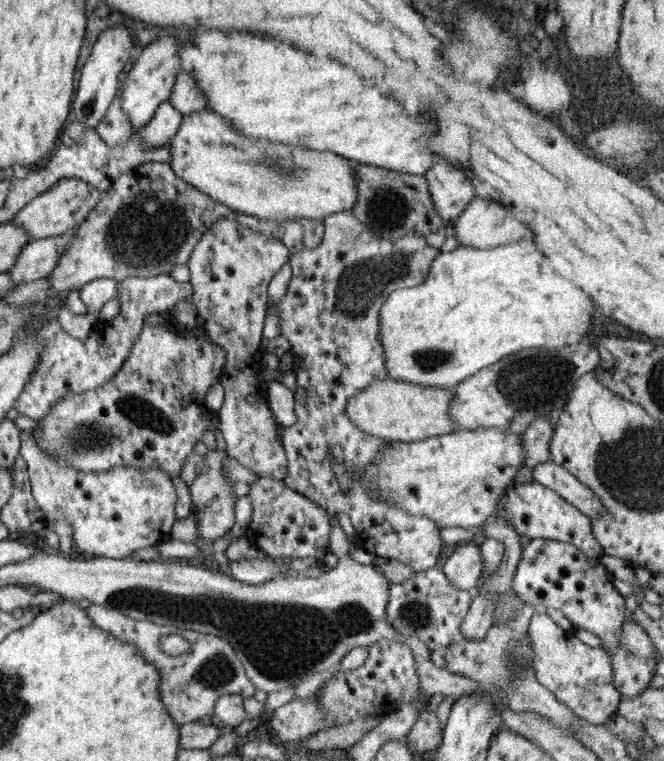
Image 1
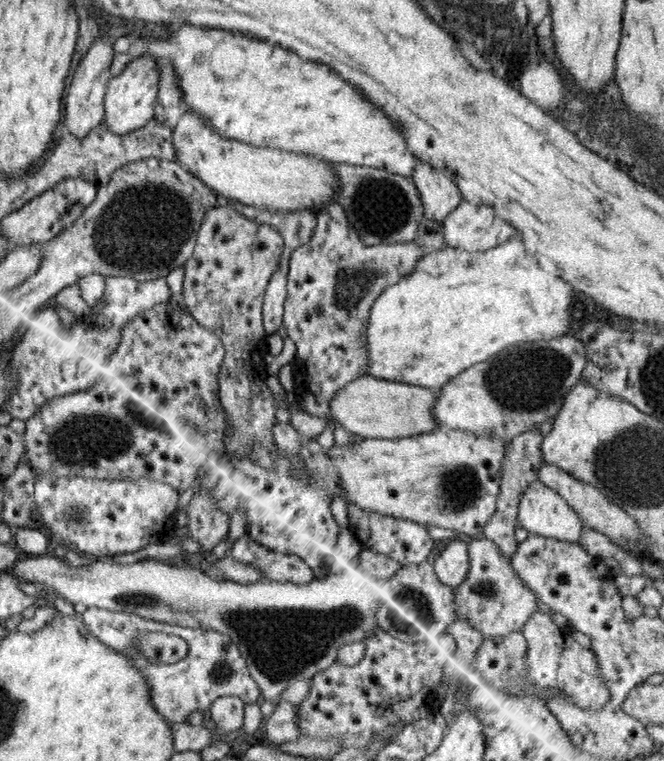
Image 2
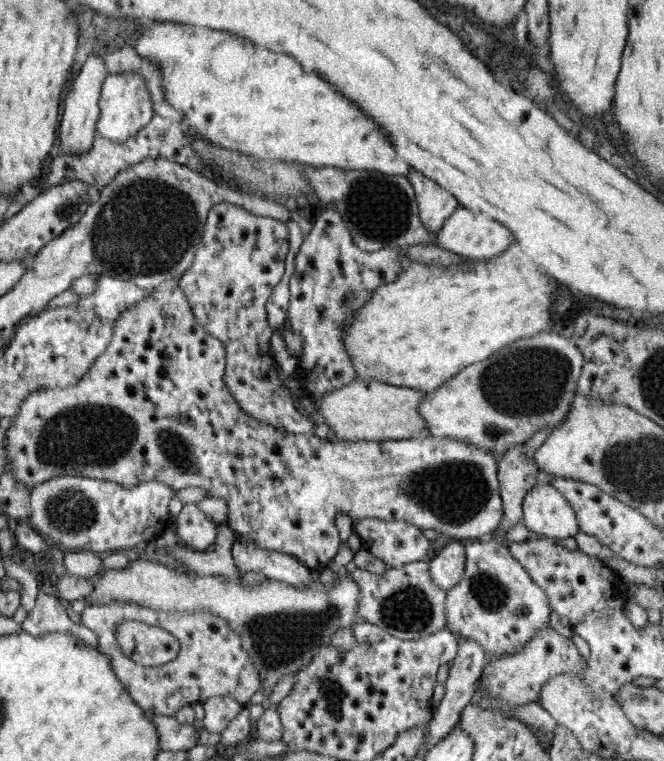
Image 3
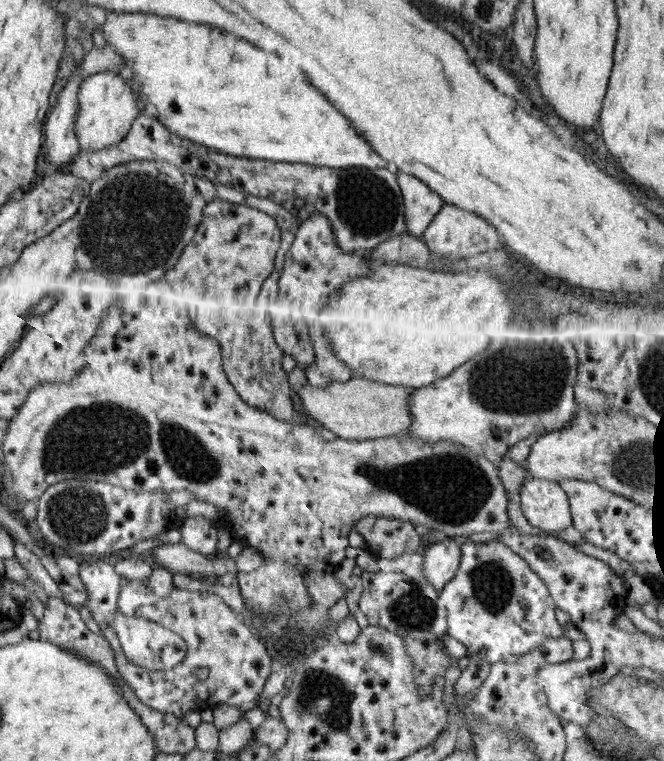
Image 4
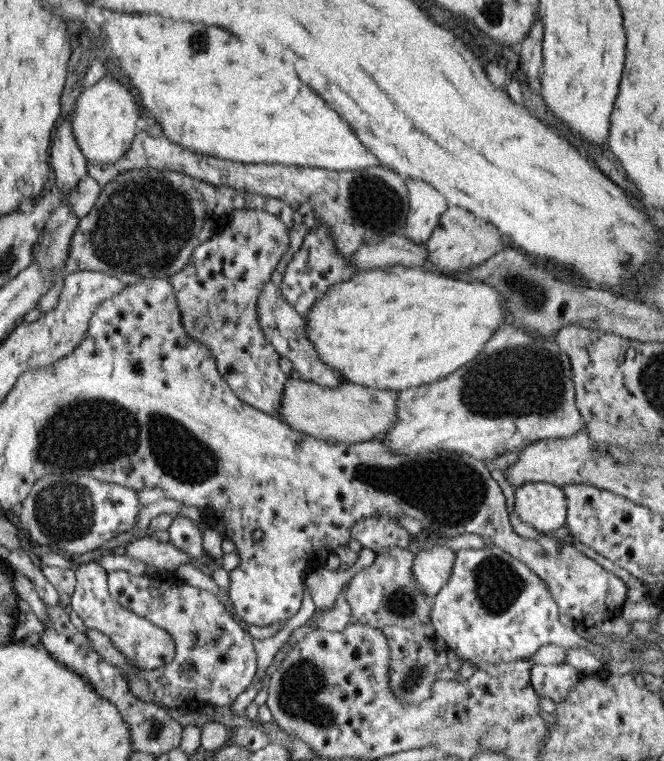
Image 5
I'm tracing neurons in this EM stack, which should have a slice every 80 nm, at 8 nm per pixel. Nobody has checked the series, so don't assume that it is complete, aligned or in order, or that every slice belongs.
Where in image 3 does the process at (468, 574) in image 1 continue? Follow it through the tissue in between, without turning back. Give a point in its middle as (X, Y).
(448, 568)

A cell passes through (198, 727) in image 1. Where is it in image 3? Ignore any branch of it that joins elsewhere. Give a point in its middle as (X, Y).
(173, 736)

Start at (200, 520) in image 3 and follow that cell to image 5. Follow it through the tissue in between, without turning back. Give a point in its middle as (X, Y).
(185, 534)

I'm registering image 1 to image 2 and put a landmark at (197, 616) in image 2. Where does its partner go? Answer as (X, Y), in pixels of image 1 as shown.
(194, 614)

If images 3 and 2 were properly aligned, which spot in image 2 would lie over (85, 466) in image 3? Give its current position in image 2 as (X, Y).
(88, 468)

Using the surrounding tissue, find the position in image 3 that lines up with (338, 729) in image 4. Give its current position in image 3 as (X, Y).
(328, 726)

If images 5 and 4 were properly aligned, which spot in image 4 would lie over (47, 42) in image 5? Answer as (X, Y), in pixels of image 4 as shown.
(37, 39)

